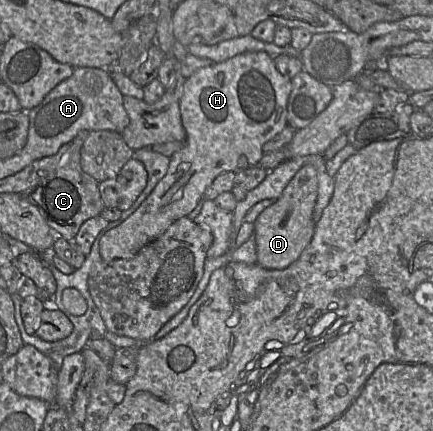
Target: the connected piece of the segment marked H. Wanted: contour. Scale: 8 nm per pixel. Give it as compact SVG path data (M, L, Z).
M263 51L245 52L224 62L213 63L185 80L179 107L186 131L184 146L170 157L165 176L156 184L140 206L116 227L108 230L99 241L103 261L128 259L143 246L158 238L176 220L187 216L200 200L205 200L207 187L221 173L238 172L257 166L264 154L263 145L287 126L287 103L292 80L282 75L274 58Z

